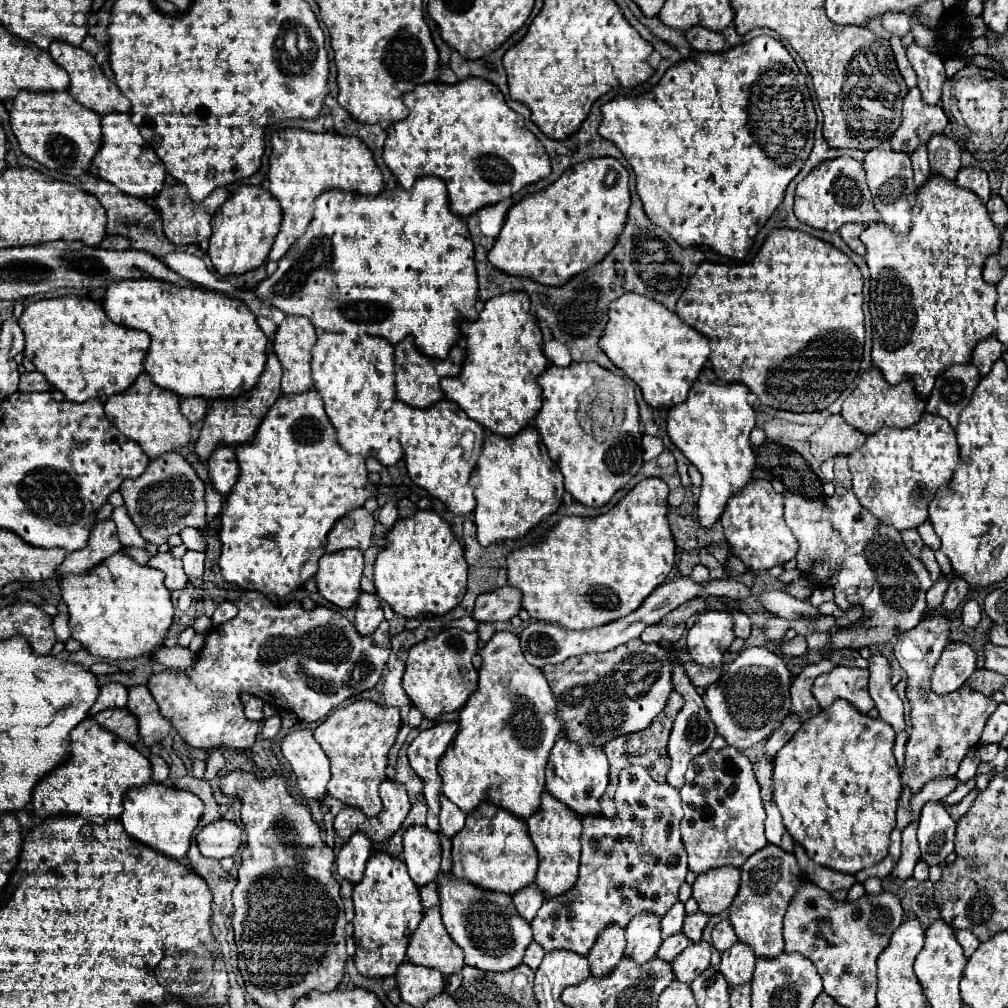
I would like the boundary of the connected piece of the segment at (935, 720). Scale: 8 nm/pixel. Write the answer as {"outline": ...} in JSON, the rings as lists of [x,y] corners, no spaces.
{"outline":[[[925,615],[925,619],[911,631],[901,633],[895,647],[895,659],[907,673],[907,699],[911,703],[911,733],[907,739],[905,779],[913,793],[919,793],[925,783],[933,779],[953,777],[959,763],[971,747],[979,745],[981,731],[989,715],[997,709],[997,701],[963,685],[955,693],[937,695],[931,689],[931,669],[939,661],[949,635],[949,619],[941,615]]]}

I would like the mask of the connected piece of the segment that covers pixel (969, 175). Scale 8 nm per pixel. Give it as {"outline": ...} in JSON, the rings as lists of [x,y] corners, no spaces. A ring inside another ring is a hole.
{"outline":[[[961,167],[961,169],[959,169],[959,175],[957,175],[957,179],[955,179],[955,183],[957,183],[957,187],[963,187],[963,189],[973,191],[983,203],[987,203],[989,197],[991,197],[987,173],[981,171],[981,169]]]}

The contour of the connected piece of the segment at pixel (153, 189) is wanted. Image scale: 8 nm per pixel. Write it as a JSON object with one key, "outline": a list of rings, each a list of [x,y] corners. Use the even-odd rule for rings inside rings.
{"outline":[[[125,113],[103,115],[101,127],[103,127],[103,145],[93,159],[93,165],[99,171],[99,177],[103,181],[113,183],[125,195],[139,197],[139,199],[157,197],[159,191],[163,189],[167,171],[165,171],[163,163],[159,161],[159,157],[155,155],[155,151],[151,149],[151,145],[147,145],[147,141],[141,137],[139,129],[131,123],[131,117]]]}

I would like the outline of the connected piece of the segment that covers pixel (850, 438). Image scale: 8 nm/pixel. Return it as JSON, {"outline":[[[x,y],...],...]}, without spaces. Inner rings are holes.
{"outline":[[[831,415],[823,427],[819,427],[811,439],[813,457],[823,463],[837,455],[849,455],[855,449],[863,447],[865,435],[855,427],[847,425],[841,415]]]}

